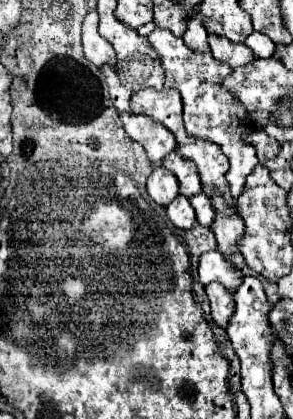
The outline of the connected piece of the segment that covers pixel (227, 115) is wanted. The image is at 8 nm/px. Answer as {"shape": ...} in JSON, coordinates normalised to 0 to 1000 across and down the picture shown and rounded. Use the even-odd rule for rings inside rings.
{"shape":[[[529,69],[509,84],[509,98],[515,98],[522,117],[536,122],[549,155],[563,165],[563,208],[604,212],[625,232],[625,289],[631,289],[638,317],[734,337],[754,351],[754,360],[768,365],[768,375],[782,379],[788,403],[775,408],[768,422],[775,422],[775,437],[782,437],[782,461],[795,465],[795,475],[809,475],[809,465],[823,465],[823,456],[836,446],[836,422],[863,408],[863,399],[884,389],[884,379],[870,370],[870,351],[836,346],[829,332],[823,332],[850,313],[870,313],[863,289],[850,284],[850,270],[754,203],[761,189],[788,169],[782,155],[747,150],[741,141],[727,141],[720,126],[686,131],[686,126],[652,122],[625,103],[625,93],[590,88],[590,79],[563,74],[563,69]]]}

